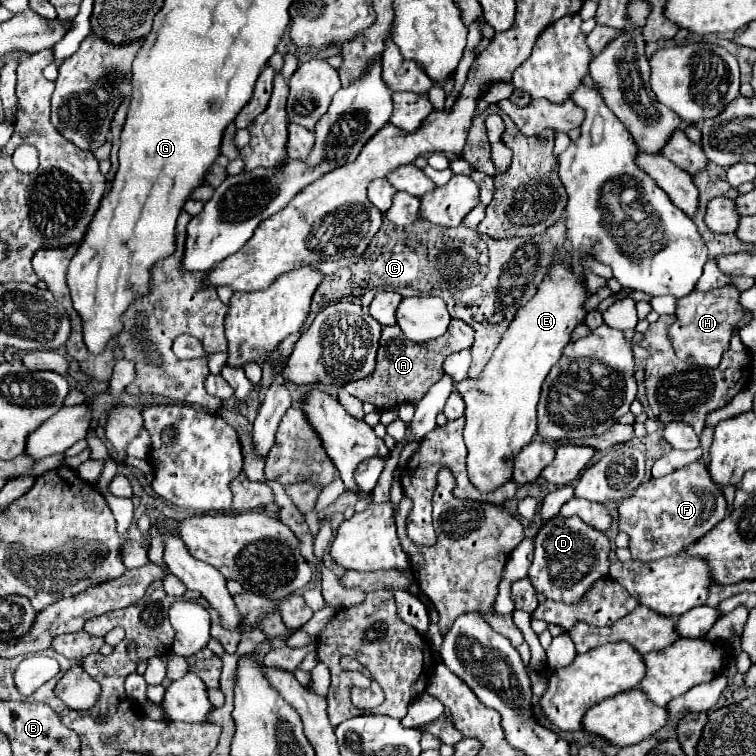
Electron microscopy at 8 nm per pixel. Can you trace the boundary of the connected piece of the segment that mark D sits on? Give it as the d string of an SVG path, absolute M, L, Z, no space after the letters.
M553 517L537 533L535 555L527 573L537 593L563 603L579 603L593 583L609 573L611 545L605 533L595 531L579 517Z

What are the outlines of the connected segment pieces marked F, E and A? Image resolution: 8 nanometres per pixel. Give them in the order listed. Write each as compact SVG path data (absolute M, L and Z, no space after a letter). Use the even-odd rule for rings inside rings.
M693 461L667 477L645 481L617 507L619 529L629 535L629 551L637 561L655 561L683 553L683 549L723 521L725 515L725 497L701 461Z
M555 263L549 275L537 287L529 303L521 305L515 319L485 365L483 373L475 379L453 381L455 391L463 397L465 409L465 443L469 449L467 471L471 483L481 491L493 491L511 479L511 465L515 453L523 449L537 433L535 407L539 401L541 385L551 367L561 359L565 345L577 325L583 323L587 299L587 285L581 273L573 267Z
M451 319L449 329L441 337L429 343L407 341L397 325L383 327L381 341L379 341L379 353L375 359L377 365L375 365L373 375L365 377L363 381L349 381L347 385L343 385L343 389L347 389L347 393L355 395L363 403L371 403L379 411L393 409L405 401L417 403L419 397L423 397L429 391L429 387L439 381L443 357L463 351L463 349L471 349L471 341L473 341L473 329L461 319Z

